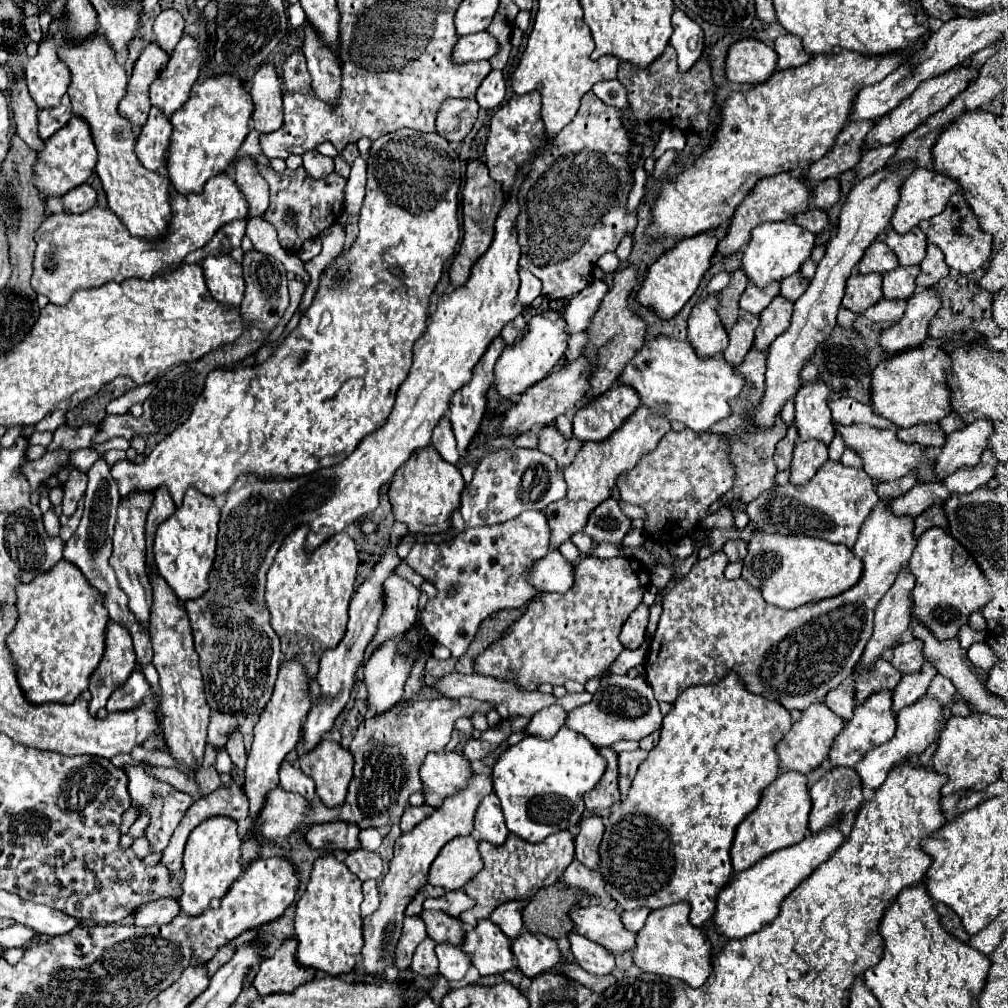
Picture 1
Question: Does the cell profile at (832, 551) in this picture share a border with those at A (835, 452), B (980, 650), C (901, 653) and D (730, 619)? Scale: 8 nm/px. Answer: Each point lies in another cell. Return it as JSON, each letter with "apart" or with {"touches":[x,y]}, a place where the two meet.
{"A":"apart","B":"apart","C":"apart","D":{"touches":[809,601]}}

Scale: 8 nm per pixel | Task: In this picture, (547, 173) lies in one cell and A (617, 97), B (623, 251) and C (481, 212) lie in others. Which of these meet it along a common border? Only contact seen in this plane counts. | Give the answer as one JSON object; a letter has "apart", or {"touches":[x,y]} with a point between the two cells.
{"A":{"touches":[606,103]},"B":{"touches":[621,239]},"C":{"touches":[494,178]}}

